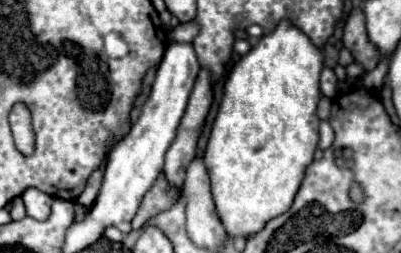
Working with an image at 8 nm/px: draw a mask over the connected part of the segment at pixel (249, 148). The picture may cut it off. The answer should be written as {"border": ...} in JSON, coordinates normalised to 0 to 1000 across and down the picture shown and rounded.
{"border":[[[706,75],[676,130],[661,130],[631,186],[616,217],[606,217],[576,273],[566,320],[561,320],[561,344],[556,344],[556,391],[546,407],[546,439],[541,439],[541,462],[531,478],[531,502],[526,502],[526,534],[521,534],[521,565],[516,565],[516,589],[511,589],[511,660],[521,676],[521,700],[526,700],[526,763],[531,763],[531,794],[536,794],[536,818],[541,818],[541,850],[566,913],[571,937],[621,937],[631,929],[631,913],[651,913],[651,897],[661,897],[661,881],[691,850],[706,850],[731,787],[736,787],[736,763],[751,731],[751,708],[756,708],[756,684],[761,684],[761,660],[781,636],[781,605],[791,589],[791,557],[796,557],[796,462],[791,462],[791,407],[800,391],[800,360],[796,360],[796,296],[800,296],[800,273],[805,273],[805,202],[796,186],[786,186],[776,170],[776,154],[746,115],[736,107],[731,91],[721,91],[716,75]]]}

